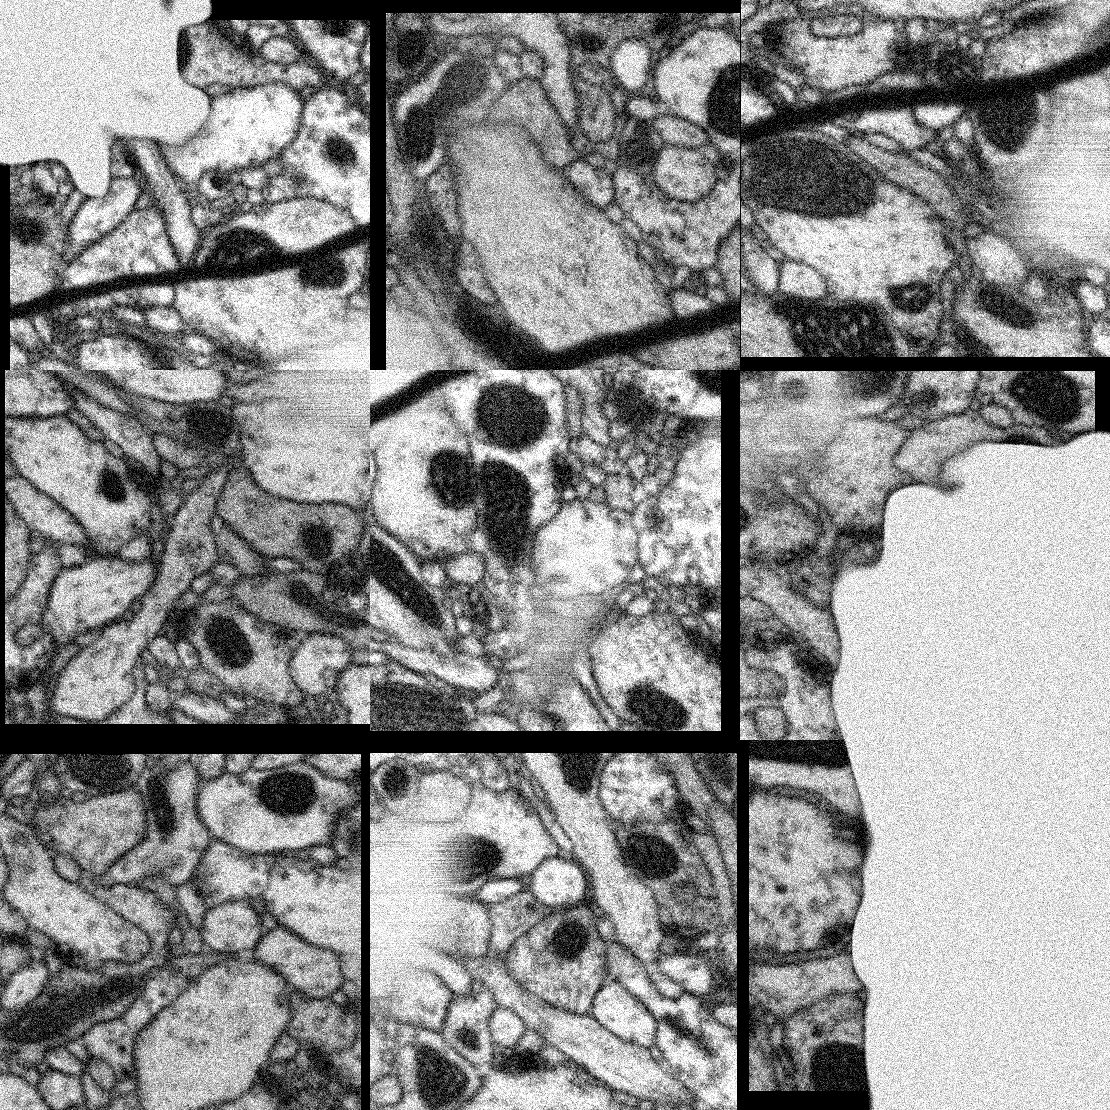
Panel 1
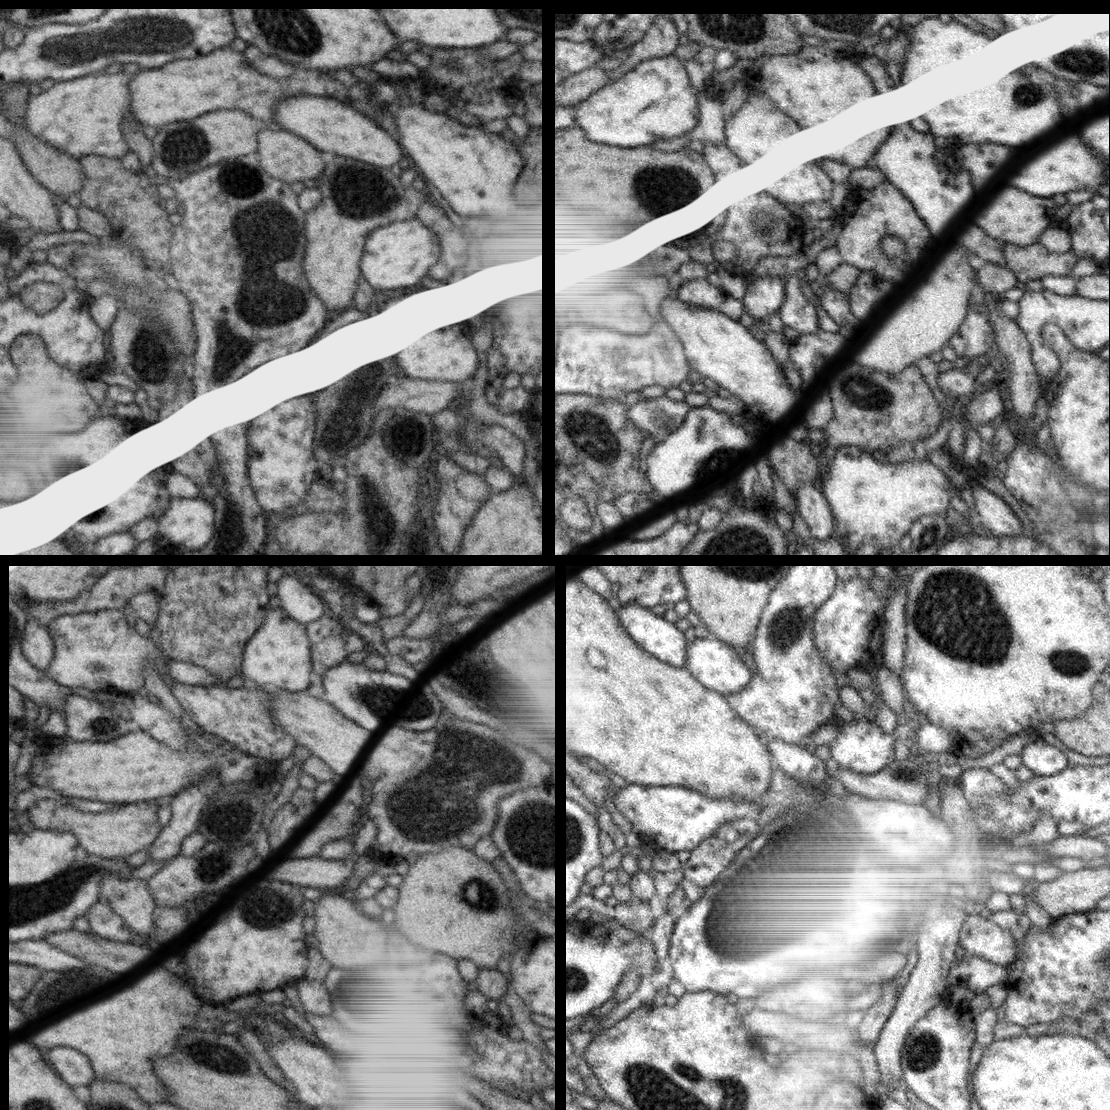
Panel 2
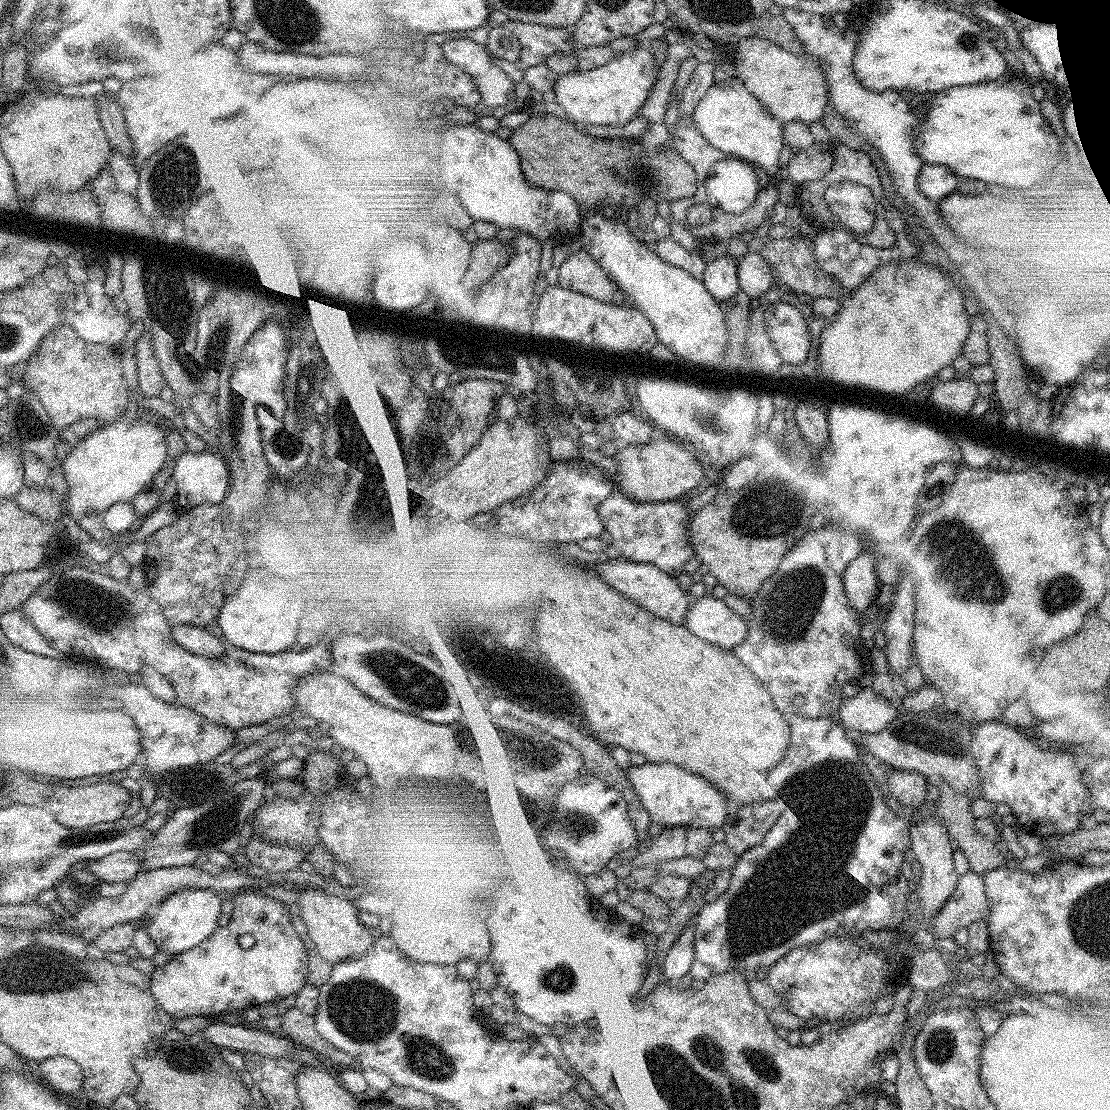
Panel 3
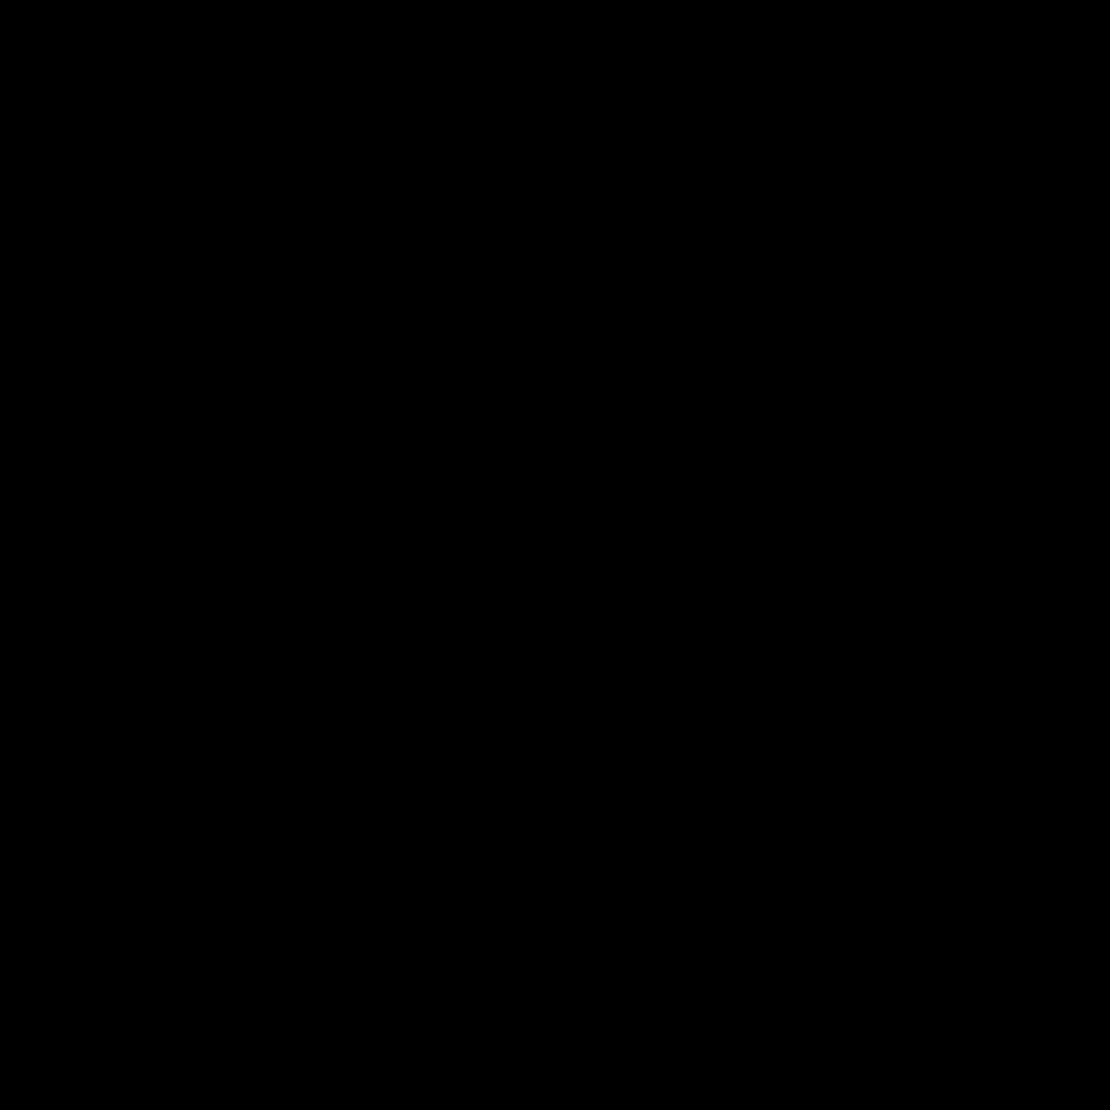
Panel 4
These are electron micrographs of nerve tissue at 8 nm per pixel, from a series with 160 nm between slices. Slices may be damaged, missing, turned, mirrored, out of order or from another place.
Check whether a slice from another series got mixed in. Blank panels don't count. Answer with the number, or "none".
none

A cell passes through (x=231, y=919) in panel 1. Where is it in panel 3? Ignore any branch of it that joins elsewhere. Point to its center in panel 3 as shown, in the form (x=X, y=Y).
(x=935, y=182)

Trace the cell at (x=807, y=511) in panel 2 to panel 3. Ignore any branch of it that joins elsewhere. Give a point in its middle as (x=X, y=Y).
(x=812, y=423)

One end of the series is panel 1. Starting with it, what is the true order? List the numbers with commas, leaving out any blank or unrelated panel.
1, 2, 3

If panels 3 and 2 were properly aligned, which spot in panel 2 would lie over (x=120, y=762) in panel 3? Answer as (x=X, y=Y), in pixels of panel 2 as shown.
(x=145, y=789)

